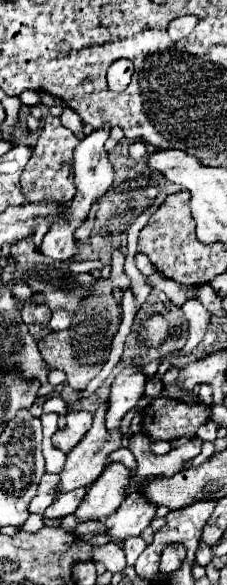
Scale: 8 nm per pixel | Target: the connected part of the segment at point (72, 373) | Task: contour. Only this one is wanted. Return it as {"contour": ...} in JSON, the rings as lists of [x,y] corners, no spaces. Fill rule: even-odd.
{"contour":[[[116,248],[112,250],[112,274],[110,280],[102,280],[98,284],[98,288],[84,298],[80,310],[76,312],[72,326],[68,330],[62,332],[50,332],[48,336],[38,340],[38,348],[42,352],[42,356],[46,358],[46,364],[52,368],[58,368],[66,374],[66,382],[74,388],[74,390],[84,390],[88,386],[88,382],[102,370],[104,362],[108,360],[110,354],[110,340],[112,336],[118,332],[120,326],[120,308],[112,296],[112,288],[130,288],[130,282],[122,270],[124,266],[124,256],[122,252]]]}

